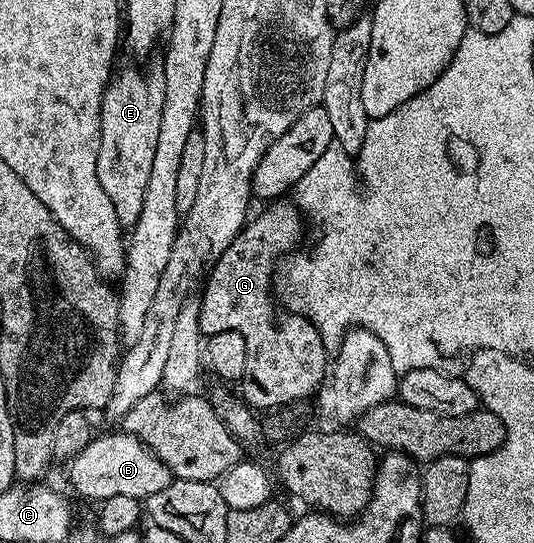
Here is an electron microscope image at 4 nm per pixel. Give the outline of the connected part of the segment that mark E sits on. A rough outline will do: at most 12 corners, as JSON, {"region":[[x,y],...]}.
{"region":[[161,70],[102,98],[96,175],[123,229],[143,208],[166,98]]}

